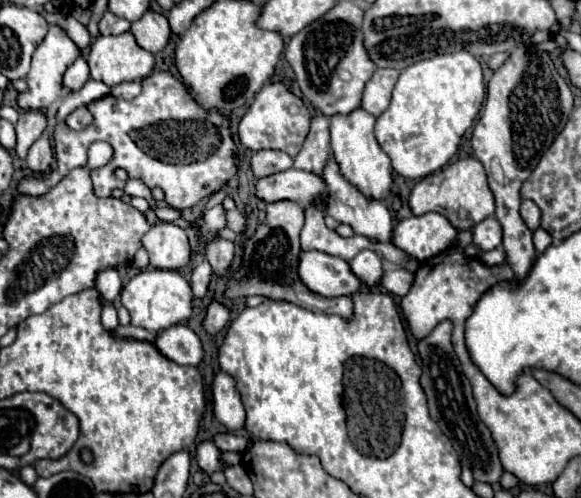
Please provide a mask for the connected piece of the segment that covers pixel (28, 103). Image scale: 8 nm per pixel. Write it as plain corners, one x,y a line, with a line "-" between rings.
50,27
44,41
36,47
34,55
32,55
32,69
30,73
24,77
28,89
26,91
20,91
16,101
18,101
18,107
22,109
30,109
30,111
40,111
40,109
46,109
50,103
54,103
56,99
60,99
66,91
62,89
60,81
62,81
62,75
64,71
80,57
80,49
78,45
74,45
74,41
70,41
66,37
66,33
58,27

